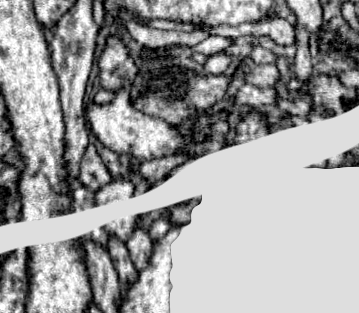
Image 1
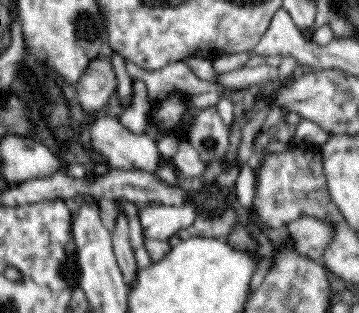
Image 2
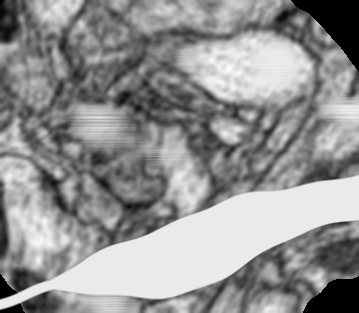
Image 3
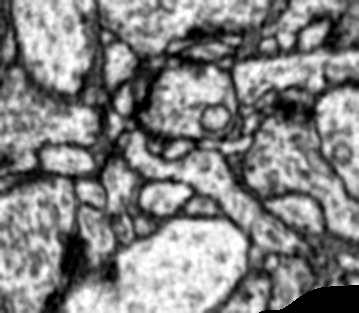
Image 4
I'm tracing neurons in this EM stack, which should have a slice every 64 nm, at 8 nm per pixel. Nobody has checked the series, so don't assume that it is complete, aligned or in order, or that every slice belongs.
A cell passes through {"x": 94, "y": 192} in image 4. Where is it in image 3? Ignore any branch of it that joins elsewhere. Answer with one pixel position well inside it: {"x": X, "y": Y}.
{"x": 262, "y": 159}

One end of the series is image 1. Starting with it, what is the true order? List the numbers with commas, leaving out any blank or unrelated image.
1, 3, 2, 4

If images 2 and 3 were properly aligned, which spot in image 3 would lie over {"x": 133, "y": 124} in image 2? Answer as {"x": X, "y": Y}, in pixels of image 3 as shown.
{"x": 166, "y": 205}

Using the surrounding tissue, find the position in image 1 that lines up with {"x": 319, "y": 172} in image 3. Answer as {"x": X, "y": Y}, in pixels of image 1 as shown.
{"x": 44, "y": 256}

